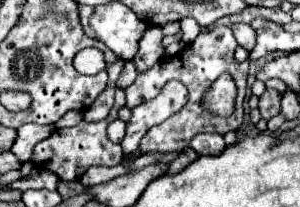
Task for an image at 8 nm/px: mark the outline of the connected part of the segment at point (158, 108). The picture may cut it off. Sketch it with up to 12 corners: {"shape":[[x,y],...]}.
{"shape":[[167,83],[153,101],[137,105],[121,141],[131,155],[151,127],[187,103],[183,83]]}

